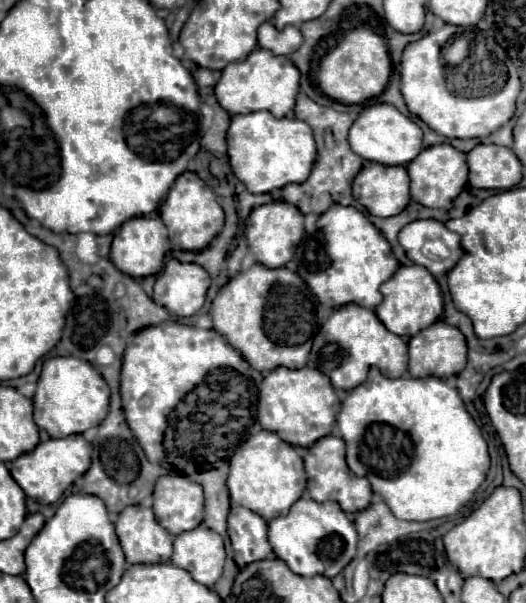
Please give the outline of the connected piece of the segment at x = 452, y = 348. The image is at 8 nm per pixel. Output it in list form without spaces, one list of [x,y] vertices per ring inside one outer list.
[[[436,320],[432,326],[424,328],[424,332],[418,332],[408,342],[410,358],[408,358],[408,372],[412,378],[424,378],[424,376],[438,376],[438,378],[450,378],[464,370],[466,366],[466,338],[458,328],[452,328],[444,320]]]

